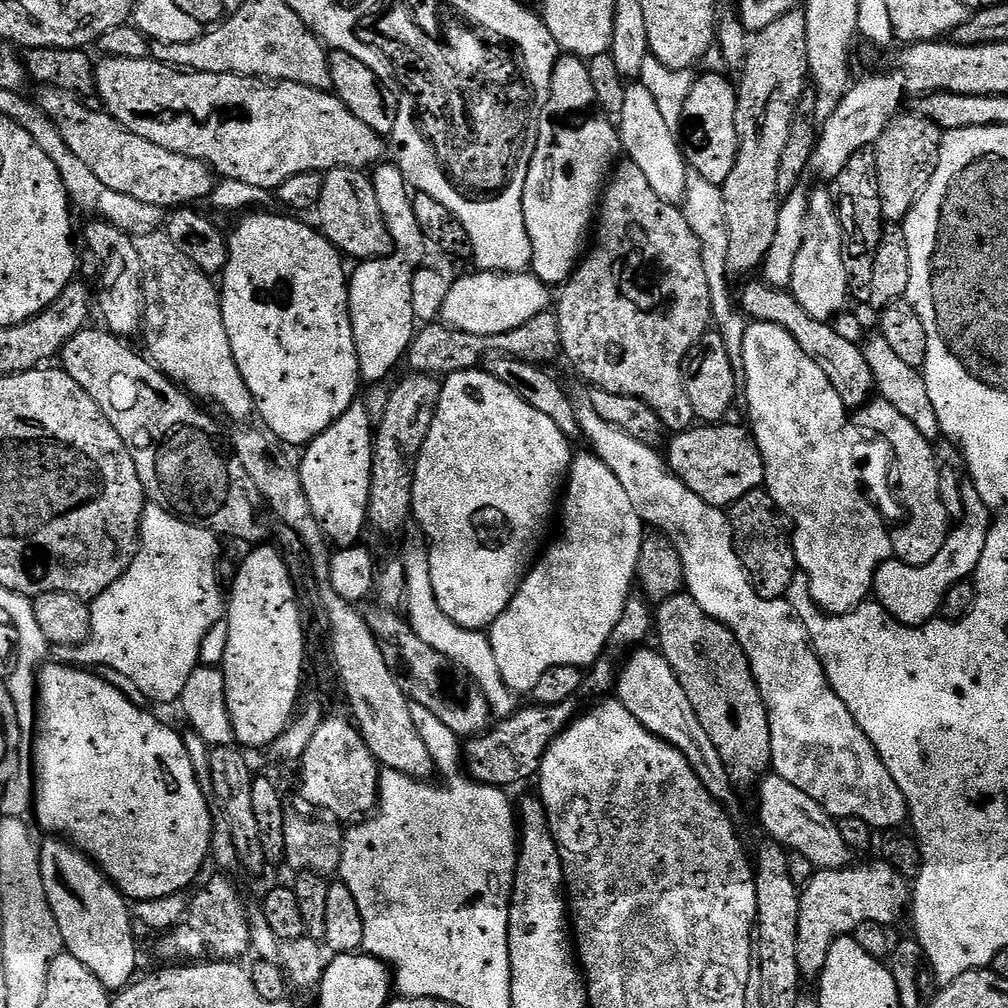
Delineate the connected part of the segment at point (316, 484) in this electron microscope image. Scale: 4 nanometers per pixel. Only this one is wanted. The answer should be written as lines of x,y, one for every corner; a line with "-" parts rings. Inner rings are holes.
357,398
352,401
345,414
340,419
336,419
327,430
318,435
303,449
302,460
298,462
299,476
302,478
302,486
306,493
306,498
310,501
314,518
318,519
318,524
322,527
323,534
329,543
335,547
350,548
355,547
359,540
364,526
368,524
368,506
370,486
372,485
373,468
373,446
374,420
368,414
368,410
363,399

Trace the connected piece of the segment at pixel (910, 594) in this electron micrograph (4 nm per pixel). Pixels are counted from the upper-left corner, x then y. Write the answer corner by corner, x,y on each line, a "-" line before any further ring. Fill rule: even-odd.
971,482
962,483
961,496
965,516
949,531
946,546
938,550
938,558
934,558
934,562
915,568
893,558
878,566
872,583
875,603
881,604
900,624
927,625
931,621
928,619
939,613
949,590
956,584
967,581
975,573
982,558
982,550
986,550
986,538
992,525
992,516
986,502
982,502
982,494
978,494

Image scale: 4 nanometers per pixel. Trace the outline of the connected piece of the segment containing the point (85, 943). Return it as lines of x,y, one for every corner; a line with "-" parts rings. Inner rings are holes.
48,838
40,849
40,877
54,918
58,922
63,951
69,952
90,974
100,976
100,968
132,968
136,964
136,936
132,933
134,916
123,892
85,856
79,848
60,838

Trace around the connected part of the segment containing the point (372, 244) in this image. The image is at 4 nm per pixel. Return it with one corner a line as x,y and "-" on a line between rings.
332,168
323,173
322,194
318,198
314,209
314,216
320,219
319,231
336,247
337,252
345,257
353,256
353,261
367,260
380,261
390,256
392,252
392,240
390,232
384,222
382,211
378,206
377,194
372,185
372,177
367,171
358,168

